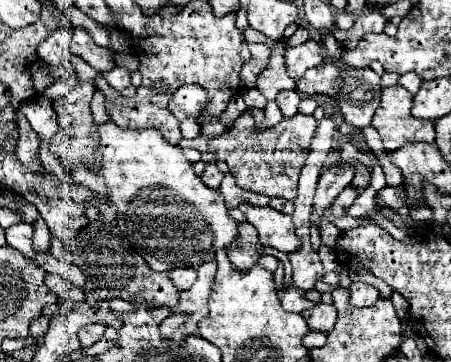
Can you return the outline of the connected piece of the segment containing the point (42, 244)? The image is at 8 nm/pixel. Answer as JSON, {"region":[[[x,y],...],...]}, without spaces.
{"region":[[[37,218],[37,222],[35,222],[35,238],[33,238],[35,248],[39,248],[39,250],[49,248],[49,240],[51,240],[51,234],[49,234],[49,228],[47,228],[45,220]]]}

